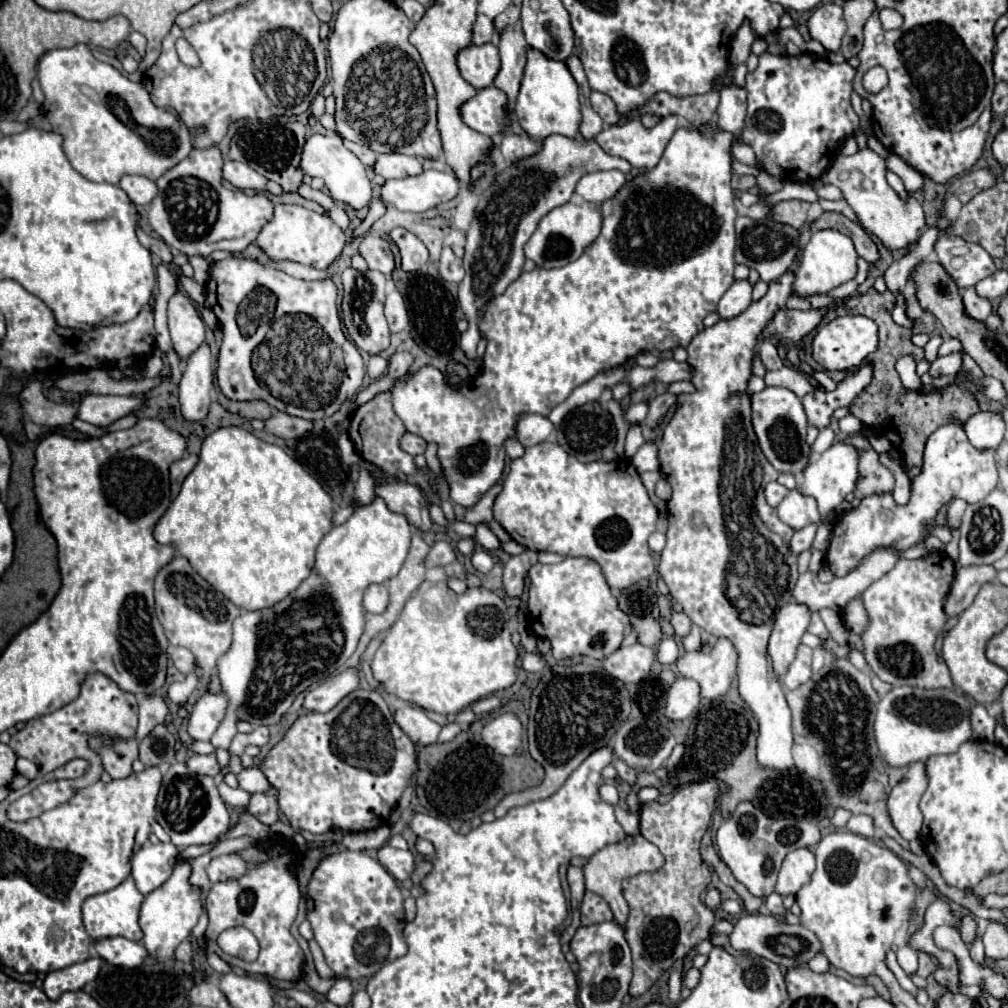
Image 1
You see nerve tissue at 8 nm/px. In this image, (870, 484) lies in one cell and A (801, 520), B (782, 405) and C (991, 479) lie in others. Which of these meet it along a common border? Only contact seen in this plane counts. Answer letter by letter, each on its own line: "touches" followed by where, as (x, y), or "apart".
A: apart
B: apart
C: touches (875, 494)

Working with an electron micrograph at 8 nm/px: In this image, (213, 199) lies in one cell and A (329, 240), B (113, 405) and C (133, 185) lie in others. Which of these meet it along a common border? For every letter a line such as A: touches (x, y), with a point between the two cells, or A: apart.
A: touches (265, 223)
B: apart
C: touches (155, 195)

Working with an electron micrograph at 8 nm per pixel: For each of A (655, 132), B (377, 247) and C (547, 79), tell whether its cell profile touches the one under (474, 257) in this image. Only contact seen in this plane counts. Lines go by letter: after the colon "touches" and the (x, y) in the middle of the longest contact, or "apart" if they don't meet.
A: touches (613, 154)
B: apart
C: touches (559, 134)

